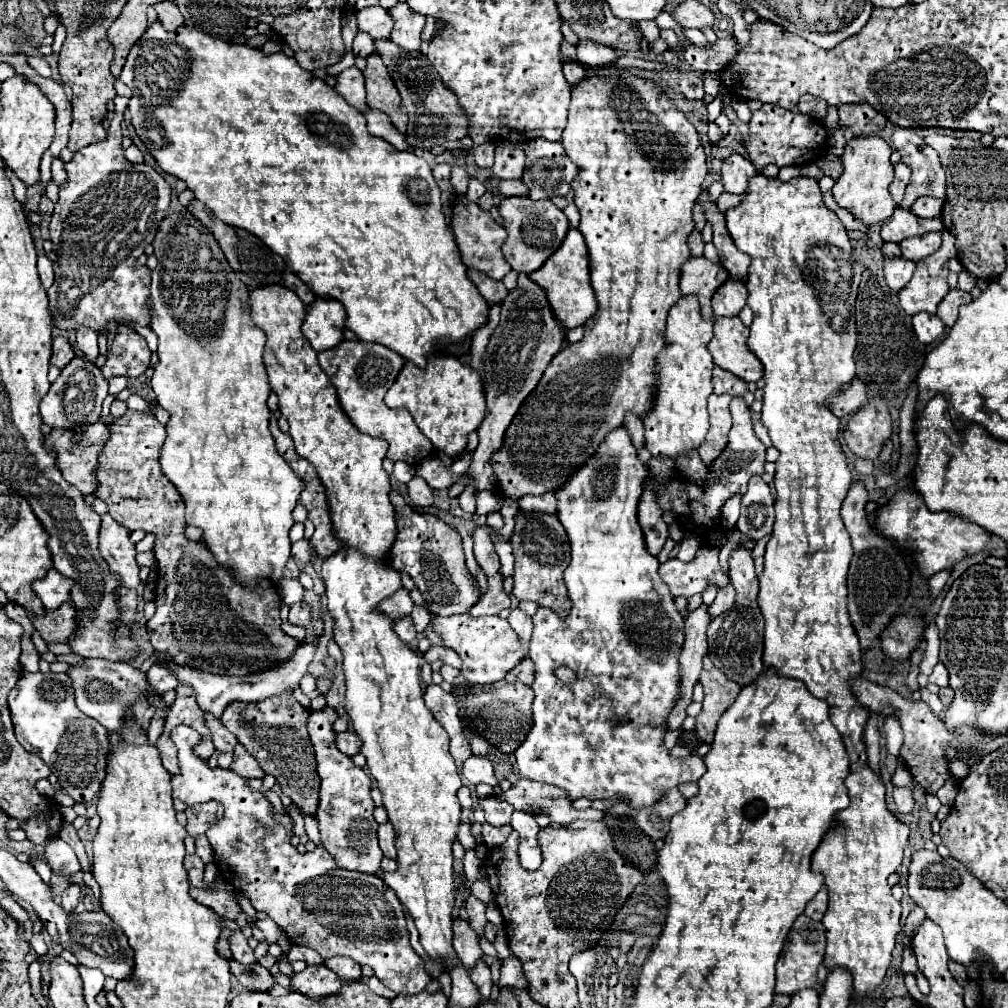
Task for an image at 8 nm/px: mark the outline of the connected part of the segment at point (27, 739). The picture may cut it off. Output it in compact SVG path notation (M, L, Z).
M23 672L17 686L9 692L9 710L19 744L41 756L49 770L59 778L61 788L75 802L93 802L99 796L105 778L105 762L109 754L109 732L93 718L79 712L71 680L67 674Z

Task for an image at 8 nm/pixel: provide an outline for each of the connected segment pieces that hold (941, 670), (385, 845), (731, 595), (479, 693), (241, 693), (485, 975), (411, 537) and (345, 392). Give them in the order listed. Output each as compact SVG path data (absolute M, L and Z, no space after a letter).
M939 662L939 664L933 668L933 672L931 672L931 676L929 676L929 682L937 684L937 686L949 686L947 668L943 666L943 662Z
M391 822L381 824L379 830L377 830L377 836L379 836L379 846L381 846L383 854L389 856L389 858L395 858L397 856L397 848L395 848L395 830L393 830Z
M729 584L727 588L723 588L723 590L717 592L715 602L709 606L709 616L711 618L717 618L719 614L727 612L733 606L733 602L735 602L735 592L733 592L733 586Z
M493 682L493 684L453 684L451 694L461 694L459 704L459 716L461 714L473 714L477 718L477 730L489 738L503 756L511 756L517 746L525 740L525 734L533 726L531 716L531 704L533 704L533 690L527 684L521 682Z
M319 636L311 638L311 640L303 640L299 642L297 650L293 652L293 658L287 658L285 662L281 662L281 666L273 666L273 670L265 670L261 674L249 674L245 678L237 678L237 676L219 676L219 674L209 674L203 670L193 670L189 666L177 666L177 664L165 664L169 670L173 670L179 676L181 684L191 684L195 688L197 694L197 704L201 710L211 712L215 718L221 718L225 706L229 702L241 701L245 703L258 702L273 696L273 694L281 694L285 690L293 690L295 686L299 686L301 676L307 672L307 666L311 664L313 656L315 656L315 646L319 642Z
M481 960L475 964L473 970L469 970L471 974L471 980L473 984L479 988L479 994L481 994L481 1000L487 1000L489 994L491 994L491 988L493 988L493 980L491 980L491 970L489 966L485 966Z
M391 492L389 500L395 508L395 520L397 520L397 536L387 556L391 568L411 576L411 580L423 594L431 614L453 616L469 612L471 606L477 604L481 588L467 570L461 536L437 516L413 510L409 504L405 504L401 494Z
M341 342L337 348L319 352L319 364L329 376L329 380L335 384L339 402L351 422L365 434L385 438L389 442L387 458L393 462L403 460L411 466L417 466L421 460L425 460L433 452L433 444L427 440L427 436L417 428L413 422L409 410L405 408L389 408L383 402L385 392L395 382L397 374L401 372L405 360L395 354L393 350L381 346L381 344L369 344L369 342Z

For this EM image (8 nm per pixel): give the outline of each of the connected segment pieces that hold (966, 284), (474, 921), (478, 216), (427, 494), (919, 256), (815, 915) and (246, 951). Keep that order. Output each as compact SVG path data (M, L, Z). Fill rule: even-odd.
M961 270L959 272L959 282L957 282L957 290L963 290L963 292L971 292L971 288L977 284L977 278L973 274L969 274L967 270Z
M473 894L469 896L467 900L467 920L469 920L469 926L475 930L475 934L481 938L483 936L483 928L487 924L487 918L485 918L485 904L479 902Z
M457 196L455 208L453 208L453 222L451 222L457 248L461 252L461 260L467 268L475 268L485 272L493 280L503 280L505 274L511 270L511 266L505 262L501 246L507 240L507 232L503 226L499 226L489 212L483 212L477 204L469 202L465 196Z
M413 476L407 482L407 488L409 488L409 498L411 498L413 506L417 506L417 508L429 508L433 504L433 490L429 488L429 484L423 478Z
M931 232L931 234L917 236L917 238L907 238L907 240L903 240L899 246L901 246L903 256L905 256L907 260L919 262L919 260L923 260L925 256L933 254L935 250L939 250L939 246L941 246L941 232Z
M825 886L815 894L815 898L807 904L807 908L805 908L805 916L809 916L809 918L813 918L813 920L821 920L823 918L823 914L825 914L825 910L827 910L827 890L825 890Z
M233 932L231 934L231 952L233 952L233 960L249 966L255 962L255 954L253 954L253 948L249 948L247 944L247 938L243 936L243 932Z

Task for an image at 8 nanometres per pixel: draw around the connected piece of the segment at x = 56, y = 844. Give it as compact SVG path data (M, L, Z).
M49 838L47 846L45 846L45 860L53 872L61 870L67 876L81 870L81 864L79 864L73 848L67 842L63 842L61 838Z

